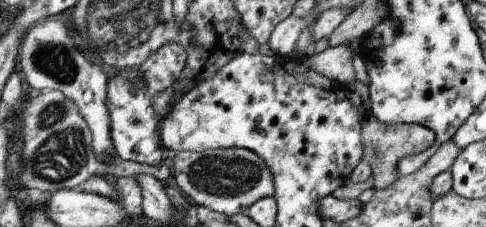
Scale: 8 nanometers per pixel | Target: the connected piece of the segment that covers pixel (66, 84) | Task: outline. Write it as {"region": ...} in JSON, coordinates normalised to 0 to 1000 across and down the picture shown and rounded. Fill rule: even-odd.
{"region":[[[93,84],[68,106],[47,154],[35,220],[39,313],[47,322],[51,366],[72,401],[126,401],[130,427],[146,436],[179,542],[187,586],[191,674],[204,718],[212,727],[241,718],[243,687],[228,639],[224,577],[224,498],[216,471],[218,348],[212,304],[175,251],[146,203],[142,137],[134,110],[111,84]]]}

